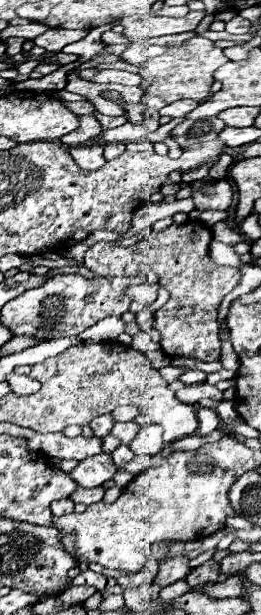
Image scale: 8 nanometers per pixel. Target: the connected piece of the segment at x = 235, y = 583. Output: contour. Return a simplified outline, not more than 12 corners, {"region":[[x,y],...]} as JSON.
{"region":[[243,575],[227,577],[221,583],[197,587],[211,597],[241,595]]}

